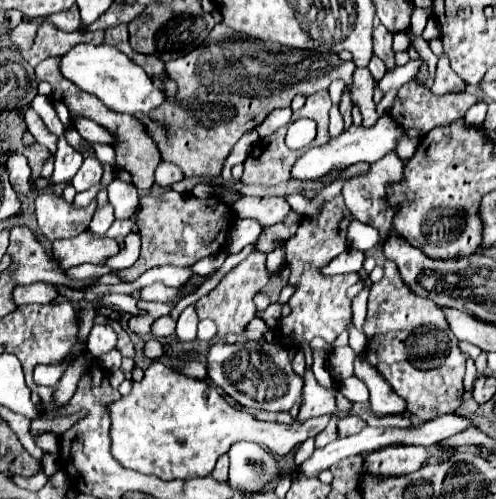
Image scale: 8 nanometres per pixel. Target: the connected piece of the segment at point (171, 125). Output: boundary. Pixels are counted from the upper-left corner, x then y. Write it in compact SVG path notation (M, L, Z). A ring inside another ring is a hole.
M220 24L220 34L218 34L218 28L212 32L214 34L214 42L206 42L204 46L198 46L194 52L188 52L186 56L180 56L178 60L170 60L170 62L166 62L164 64L164 76L166 78L170 78L170 80L174 80L176 84L178 84L178 94L176 94L176 100L174 100L174 104L172 102L164 102L164 104L160 104L156 110L152 110L152 112L148 112L148 114L144 114L144 116L138 116L138 114L134 114L134 118L138 118L140 122L142 122L142 126L146 128L146 132L148 132L148 136L156 142L156 146L160 148L160 154L162 154L162 160L166 160L166 162L174 162L182 172L184 172L184 176L220 176L220 168L222 168L222 164L224 164L224 160L226 160L226 156L230 154L230 150L234 148L234 144L246 134L246 132L250 132L250 130L254 130L258 124L262 124L262 120L272 112L272 110L276 110L276 108L286 108L286 106L290 106L290 102L292 102L292 98L296 96L296 94L304 94L304 96L310 96L310 94L316 94L316 92L320 92L320 90L328 90L328 86L330 86L330 82L332 80L344 80L344 84L346 84L346 88L344 88L344 98L348 98L350 96L350 88L352 88L352 74L354 74L354 70L356 70L356 66L354 66L354 62L350 60L350 62L344 62L344 60L340 60L338 58L338 54L334 54L334 52L318 52L318 50L296 50L296 48L288 48L288 46L280 46L280 44L274 44L274 42L262 42L262 40L254 40L254 38L244 38L244 36L240 36L240 34L236 34L234 30L230 30L230 28L226 28L224 24Z

